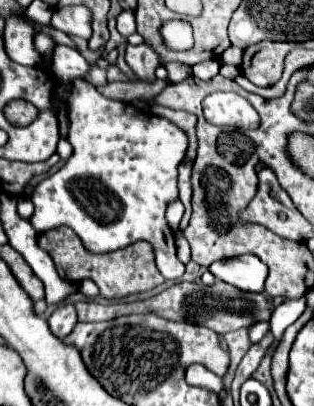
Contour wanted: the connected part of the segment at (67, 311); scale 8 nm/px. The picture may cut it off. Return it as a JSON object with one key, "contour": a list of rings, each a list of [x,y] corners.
{"contour":[[[72,303],[58,305],[54,309],[54,313],[48,317],[48,325],[50,325],[50,331],[58,339],[64,339],[76,325],[76,309],[74,309],[74,305]]]}

